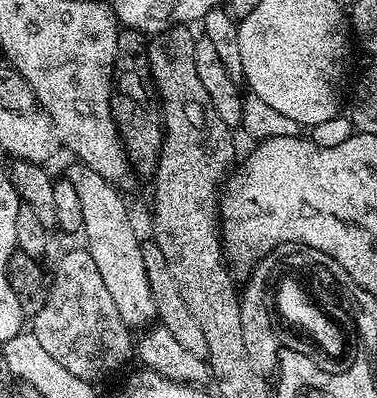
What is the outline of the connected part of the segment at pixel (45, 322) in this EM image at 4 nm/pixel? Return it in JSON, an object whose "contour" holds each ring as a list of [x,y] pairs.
{"contour":[[[86,249],[69,251],[58,261],[57,268],[51,271],[47,301],[43,309],[32,316],[31,323],[31,334],[39,337],[39,345],[43,345],[63,369],[80,379],[105,379],[135,355],[135,339],[129,336],[131,328],[120,317]]]}

